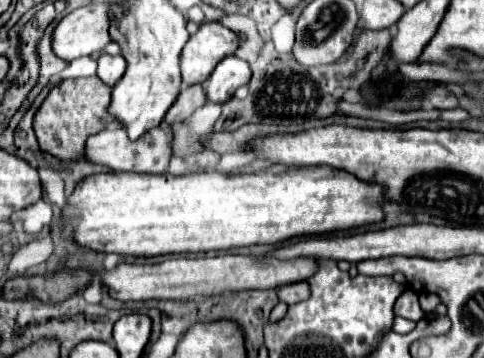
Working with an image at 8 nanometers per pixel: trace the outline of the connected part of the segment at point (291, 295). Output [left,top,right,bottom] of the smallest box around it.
[277,282,311,304]

